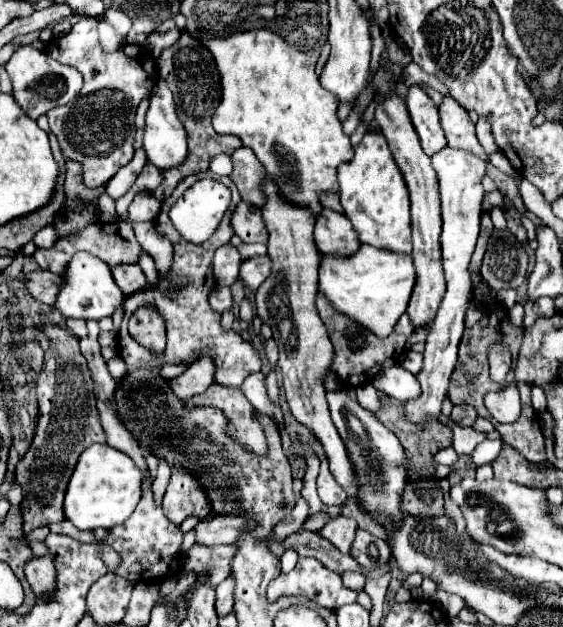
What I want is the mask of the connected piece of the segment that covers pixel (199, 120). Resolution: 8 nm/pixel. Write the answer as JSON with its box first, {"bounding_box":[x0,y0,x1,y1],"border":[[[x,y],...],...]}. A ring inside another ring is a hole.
{"bounding_box":[154,31,242,201],"border":[[[184,31],[182,37],[172,47],[168,47],[160,53],[156,63],[158,63],[160,77],[166,81],[166,85],[174,93],[176,113],[188,131],[188,157],[186,157],[186,161],[174,169],[162,171],[164,181],[154,191],[156,197],[160,201],[164,201],[166,197],[172,195],[172,191],[176,189],[176,185],[184,177],[208,171],[208,165],[216,155],[220,155],[220,153],[232,155],[242,145],[242,141],[234,135],[218,135],[212,129],[212,115],[216,111],[216,105],[220,103],[220,77],[216,73],[216,65],[212,61],[212,55],[208,53],[208,49],[204,49],[204,45],[200,45],[200,41],[196,41],[194,37],[190,37]]]}

